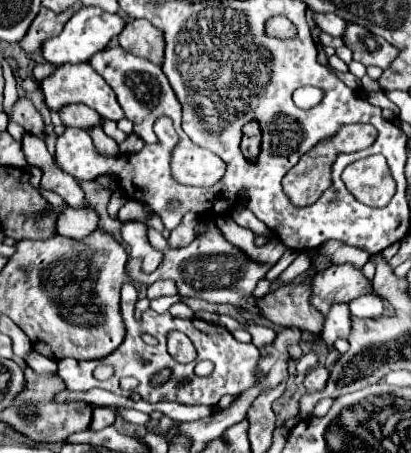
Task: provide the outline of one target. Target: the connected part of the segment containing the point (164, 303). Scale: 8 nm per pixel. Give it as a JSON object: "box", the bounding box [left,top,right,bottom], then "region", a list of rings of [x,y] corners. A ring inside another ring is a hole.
{"box":[151,296,175,312],"region":[[[161,296],[161,298],[155,298],[151,302],[151,308],[155,312],[169,312],[169,308],[175,304],[175,298],[173,296]]]}

